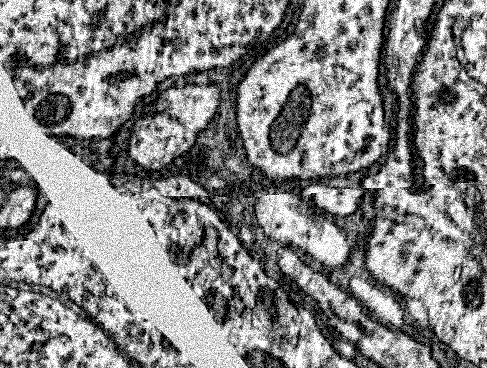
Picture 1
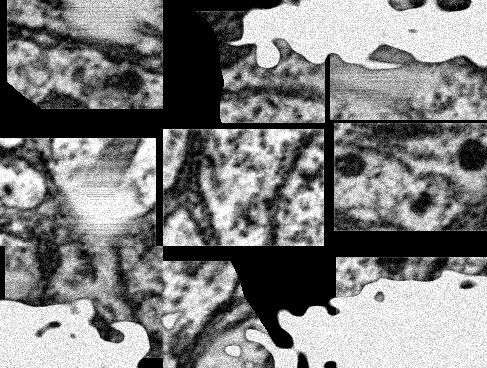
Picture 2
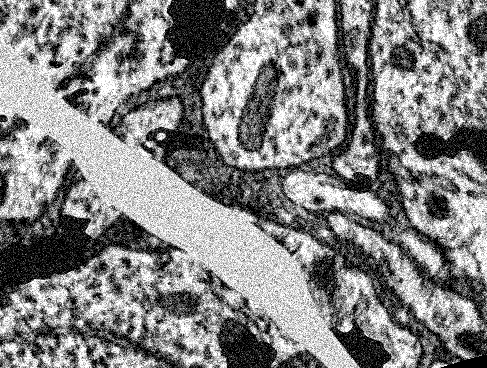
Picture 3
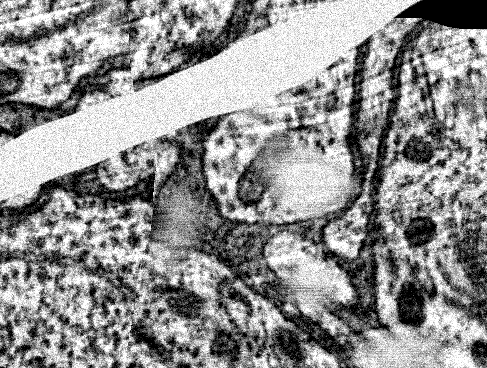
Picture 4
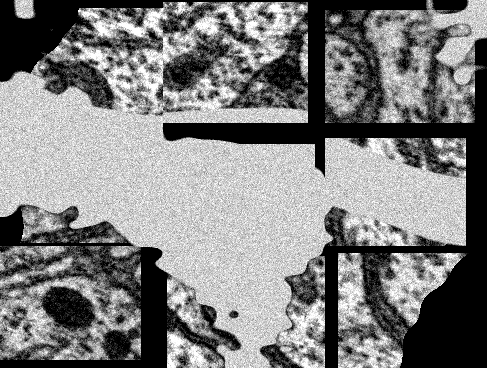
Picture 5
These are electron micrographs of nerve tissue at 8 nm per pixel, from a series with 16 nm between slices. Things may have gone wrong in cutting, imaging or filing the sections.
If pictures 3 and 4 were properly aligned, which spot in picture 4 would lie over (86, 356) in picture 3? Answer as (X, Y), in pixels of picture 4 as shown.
(88, 294)

